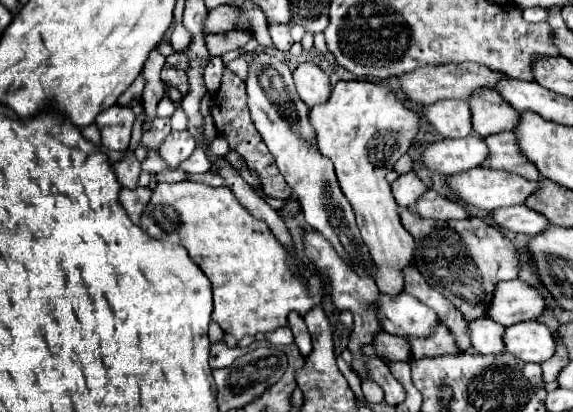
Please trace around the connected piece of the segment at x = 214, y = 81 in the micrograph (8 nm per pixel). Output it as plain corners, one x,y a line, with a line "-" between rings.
212,56
210,64
206,66
206,88
210,94
214,94
220,88
220,78
224,72
224,62
220,56

